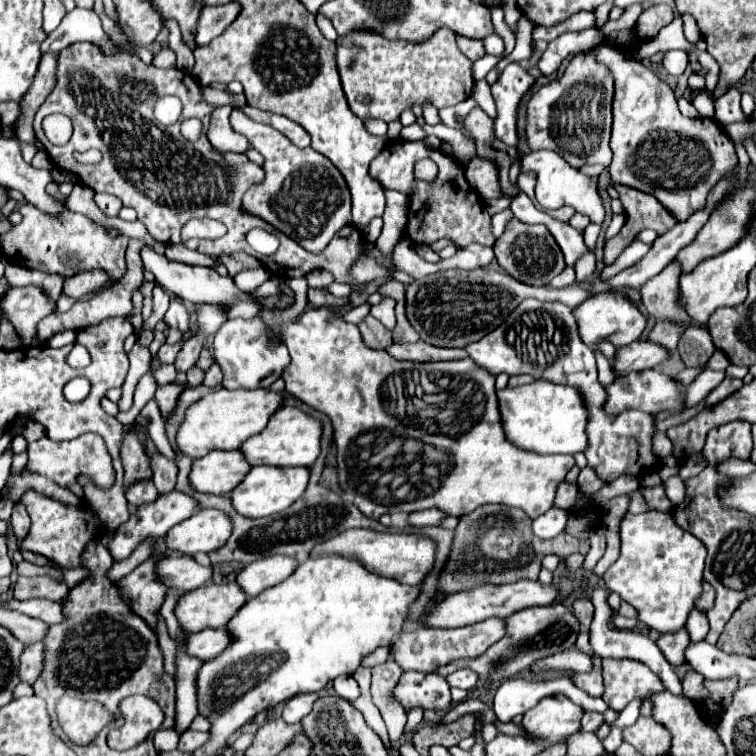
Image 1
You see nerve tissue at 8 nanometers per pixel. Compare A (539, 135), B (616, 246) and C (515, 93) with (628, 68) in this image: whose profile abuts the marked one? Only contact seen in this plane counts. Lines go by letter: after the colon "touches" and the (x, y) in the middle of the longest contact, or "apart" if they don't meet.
A: touches (612, 102)
B: touches (652, 196)
C: apart

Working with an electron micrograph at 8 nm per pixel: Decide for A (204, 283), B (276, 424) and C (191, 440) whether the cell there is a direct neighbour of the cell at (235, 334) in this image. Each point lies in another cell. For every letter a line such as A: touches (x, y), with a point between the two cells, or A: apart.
A: touches (246, 317)
B: apart
C: touches (243, 388)

